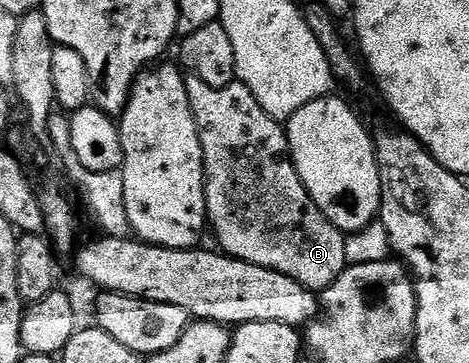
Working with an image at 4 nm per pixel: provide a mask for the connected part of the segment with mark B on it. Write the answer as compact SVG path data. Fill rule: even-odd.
M190 73L186 75L186 88L196 117L196 129L200 133L200 145L204 149L206 217L209 230L218 238L217 246L234 259L284 273L309 291L325 291L348 266L347 236L332 225L316 201L310 199L308 189L294 168L286 127L264 111L252 89L243 83L235 81L223 87L213 87Z

